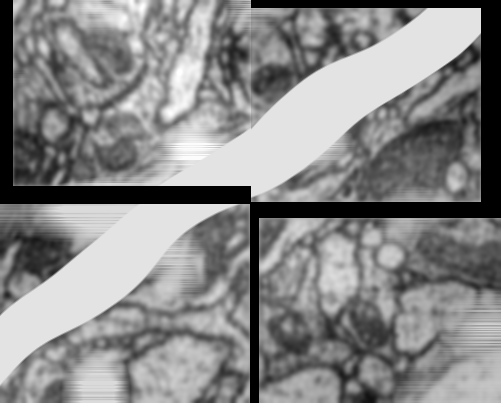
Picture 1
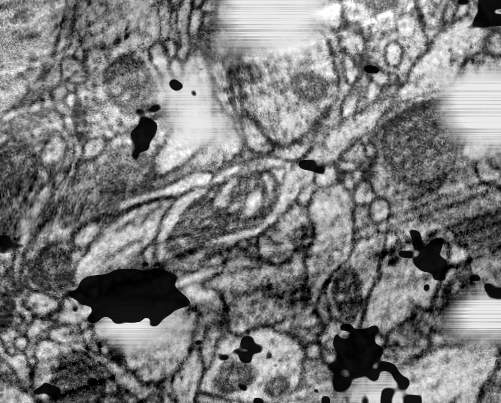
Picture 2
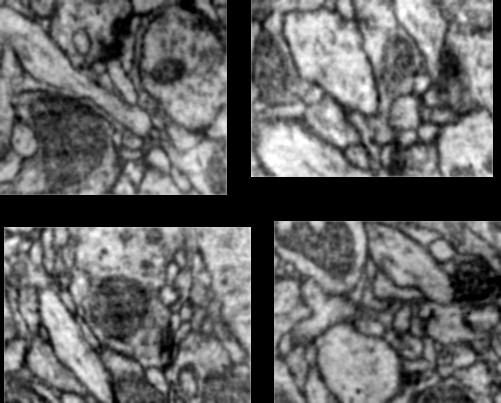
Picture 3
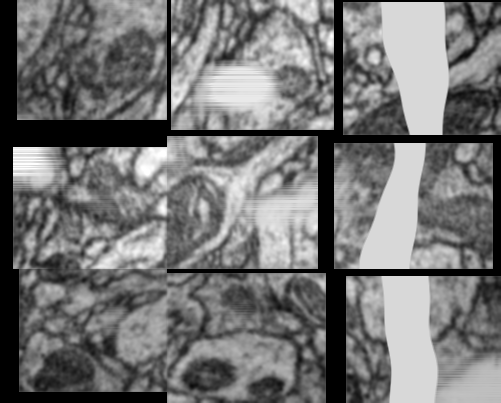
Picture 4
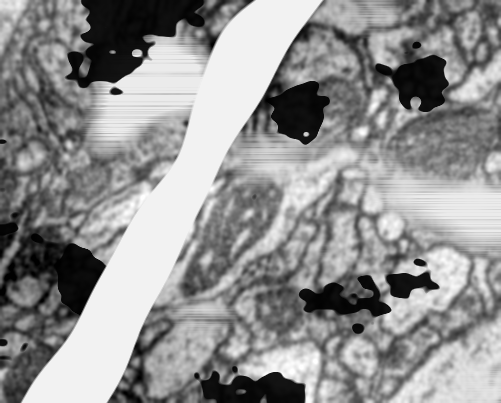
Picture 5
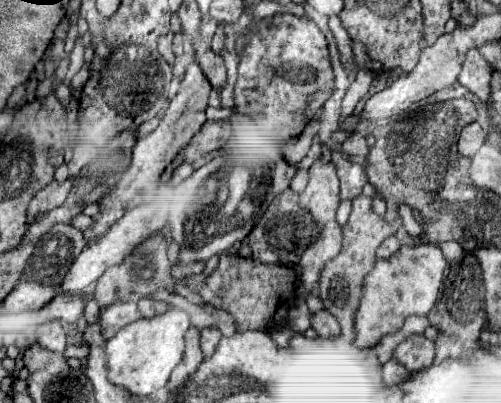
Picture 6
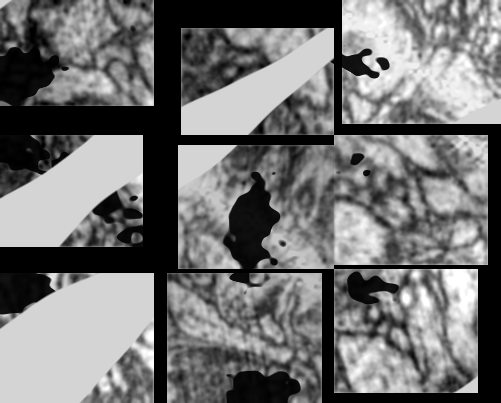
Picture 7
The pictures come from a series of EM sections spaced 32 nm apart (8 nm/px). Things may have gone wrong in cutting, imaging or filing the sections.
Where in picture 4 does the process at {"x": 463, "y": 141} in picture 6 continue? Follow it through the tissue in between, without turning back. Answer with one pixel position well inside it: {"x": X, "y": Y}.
{"x": 467, "y": 151}

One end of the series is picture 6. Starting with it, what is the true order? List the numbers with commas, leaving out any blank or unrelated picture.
6, 7, 3, 2, 4, 1, 5

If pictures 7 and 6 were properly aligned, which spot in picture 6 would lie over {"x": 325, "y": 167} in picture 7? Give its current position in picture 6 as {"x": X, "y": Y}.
{"x": 36, "y": 128}

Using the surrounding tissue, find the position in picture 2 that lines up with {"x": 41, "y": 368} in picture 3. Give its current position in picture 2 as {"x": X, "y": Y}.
{"x": 230, "y": 149}

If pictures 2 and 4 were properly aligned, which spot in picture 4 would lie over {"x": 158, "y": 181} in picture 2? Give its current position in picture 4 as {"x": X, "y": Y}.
{"x": 142, "y": 202}

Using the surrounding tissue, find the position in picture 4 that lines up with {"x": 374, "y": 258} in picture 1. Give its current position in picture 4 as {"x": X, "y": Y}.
{"x": 301, "y": 226}

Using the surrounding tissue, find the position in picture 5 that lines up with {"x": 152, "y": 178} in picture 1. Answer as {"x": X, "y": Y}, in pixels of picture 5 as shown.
{"x": 123, "y": 204}

